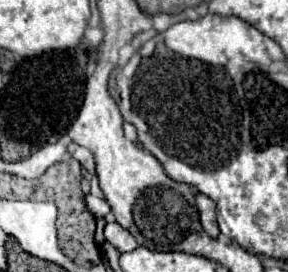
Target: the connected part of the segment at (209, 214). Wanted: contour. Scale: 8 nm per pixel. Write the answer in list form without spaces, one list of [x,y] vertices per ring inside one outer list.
[[[197,194],[195,204],[197,204],[197,210],[199,210],[199,220],[201,220],[203,230],[211,238],[217,238],[219,228],[217,228],[217,220],[215,220],[215,204],[213,204],[213,200],[209,200],[209,196],[205,196],[205,194]]]

